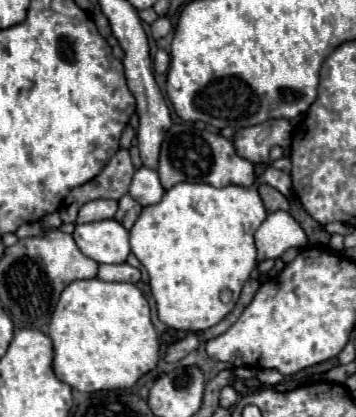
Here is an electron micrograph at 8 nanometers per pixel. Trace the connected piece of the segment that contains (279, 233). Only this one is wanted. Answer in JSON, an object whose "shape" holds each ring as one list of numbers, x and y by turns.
{"shape":[[278,210,270,212,266,220,260,224,260,228,254,234,256,248,258,248,258,260,268,258,280,258,288,248,306,248,308,236,300,228,300,224,290,216,290,212]]}

